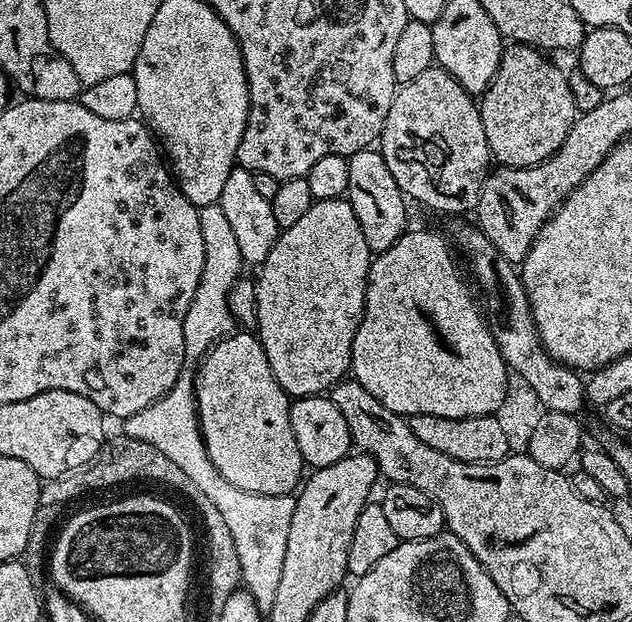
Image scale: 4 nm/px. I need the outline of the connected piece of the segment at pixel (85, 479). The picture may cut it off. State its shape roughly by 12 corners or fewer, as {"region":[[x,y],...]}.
{"region":[[104,439],[84,466],[42,481],[40,505],[70,505],[90,488],[130,480],[187,484],[157,446]]}

